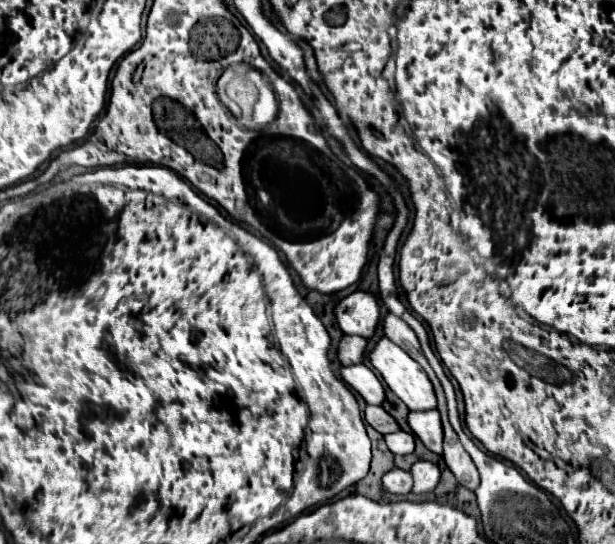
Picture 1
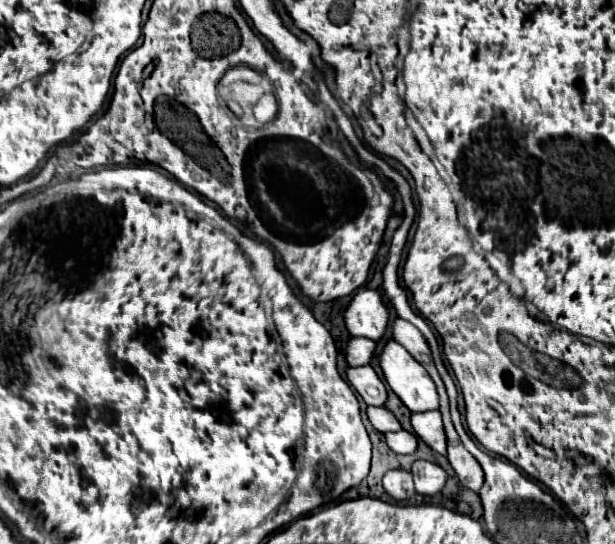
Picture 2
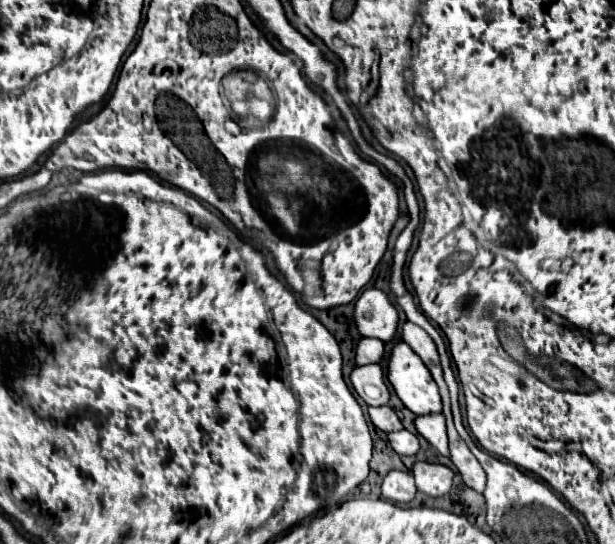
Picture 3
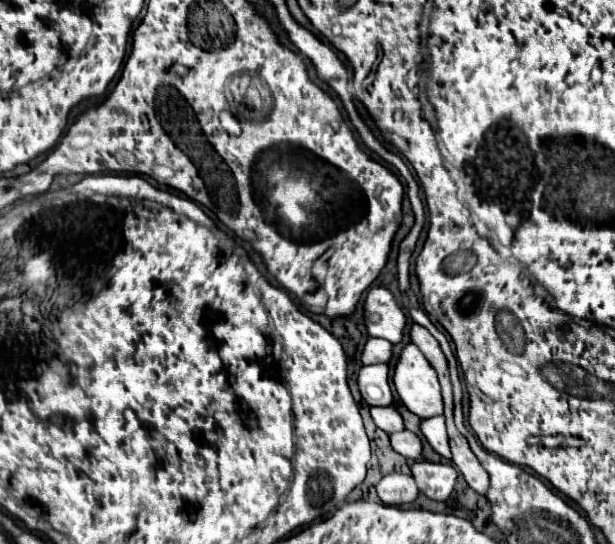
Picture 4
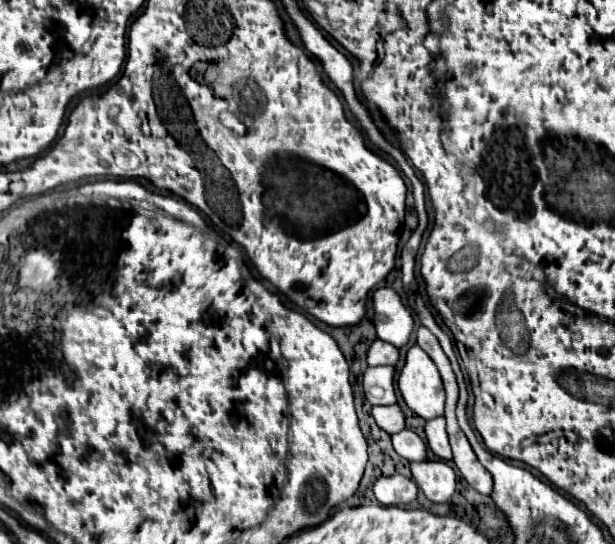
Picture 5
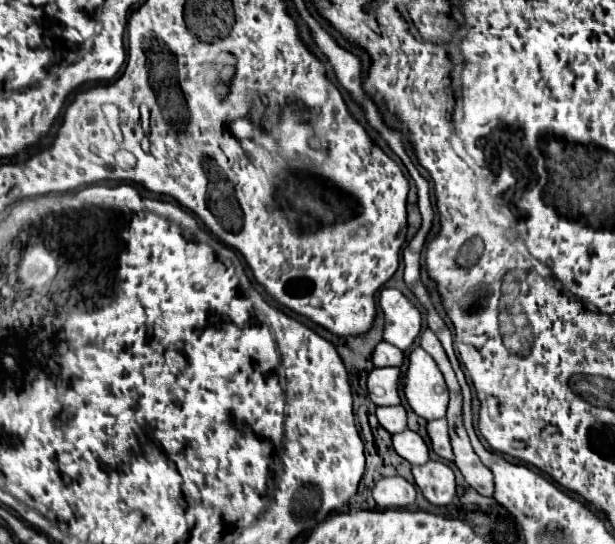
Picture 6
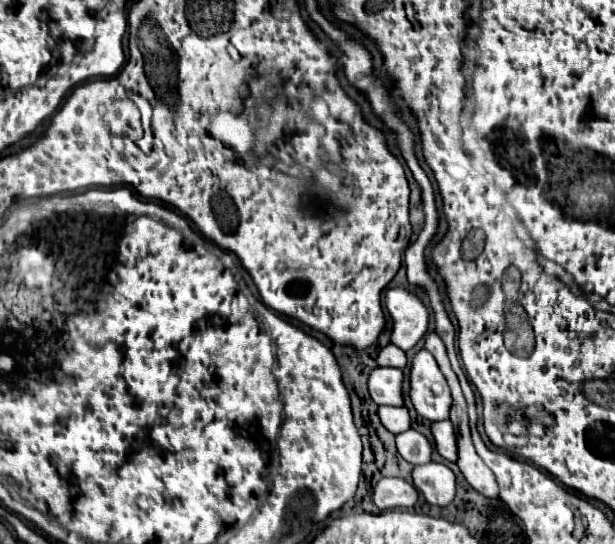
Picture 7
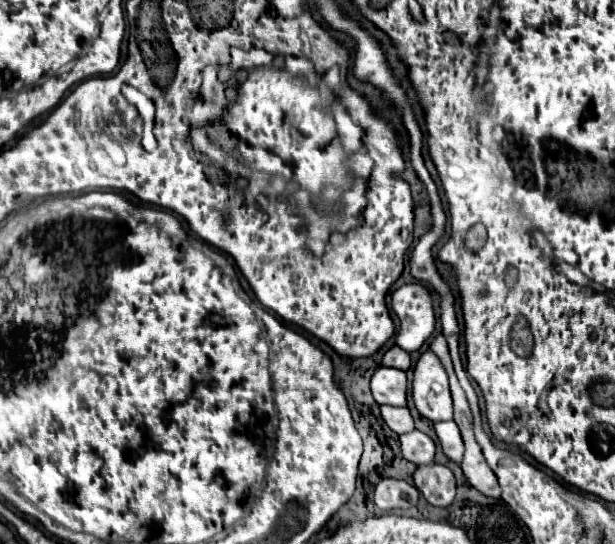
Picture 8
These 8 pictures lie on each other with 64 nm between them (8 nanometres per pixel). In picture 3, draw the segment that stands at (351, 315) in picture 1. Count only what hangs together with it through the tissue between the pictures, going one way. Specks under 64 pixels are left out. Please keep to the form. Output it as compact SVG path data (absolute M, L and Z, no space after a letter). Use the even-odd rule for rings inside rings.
M366 288L354 304L354 324L360 336L388 342L398 330L398 310L382 290Z

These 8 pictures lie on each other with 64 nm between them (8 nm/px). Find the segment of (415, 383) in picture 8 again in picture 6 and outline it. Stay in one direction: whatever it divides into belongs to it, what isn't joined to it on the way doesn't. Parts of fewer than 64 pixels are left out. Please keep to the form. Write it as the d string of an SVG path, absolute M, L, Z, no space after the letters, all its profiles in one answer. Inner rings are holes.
M416 346L408 356L408 370L404 374L404 396L410 408L426 420L446 416L448 392L442 380L442 372L438 372L432 356L426 354L420 346Z

